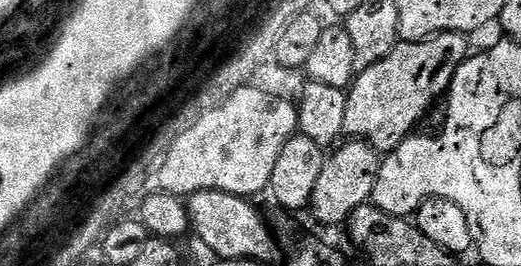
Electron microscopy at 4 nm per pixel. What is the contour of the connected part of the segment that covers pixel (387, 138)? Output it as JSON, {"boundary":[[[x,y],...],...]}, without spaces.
{"boundary":[[[451,31],[417,43],[400,41],[382,61],[363,68],[347,92],[344,135],[369,143],[381,153],[398,149],[417,130],[416,122],[431,109],[432,102],[451,87],[456,71],[469,58],[468,39],[467,34]]]}

